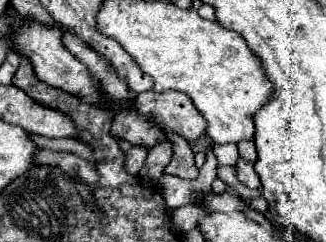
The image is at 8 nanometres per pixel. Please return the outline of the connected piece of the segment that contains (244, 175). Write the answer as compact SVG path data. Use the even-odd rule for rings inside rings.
M240 157L236 161L234 169L236 169L236 179L240 183L244 183L246 187L252 187L252 189L258 189L260 187L260 177L258 177L258 173L254 169L254 161L246 161L246 159Z

